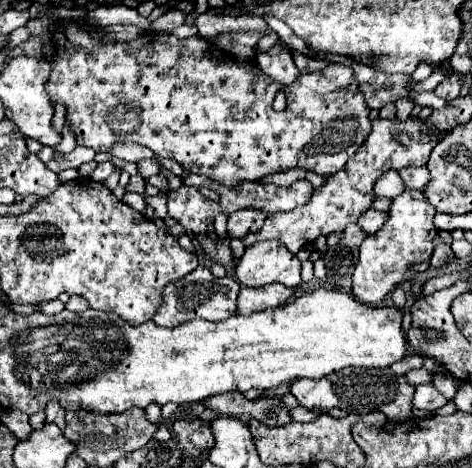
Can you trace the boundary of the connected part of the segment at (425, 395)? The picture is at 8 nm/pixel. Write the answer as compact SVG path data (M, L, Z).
M418 385L416 387L416 395L414 395L414 407L418 409L426 409L426 411L436 411L440 407L444 407L448 403L448 399L432 385Z

